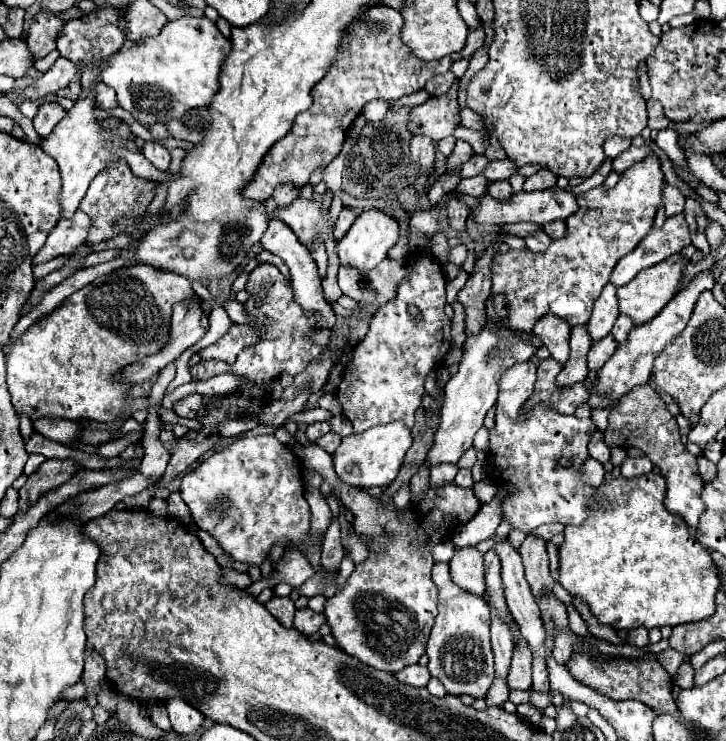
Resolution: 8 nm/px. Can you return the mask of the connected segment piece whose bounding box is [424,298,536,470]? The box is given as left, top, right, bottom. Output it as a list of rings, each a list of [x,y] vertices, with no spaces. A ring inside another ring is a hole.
[[[504,298],[488,300],[486,308],[490,308],[490,324],[486,324],[486,328],[478,336],[470,336],[466,340],[466,344],[464,344],[466,352],[464,352],[462,364],[460,364],[458,372],[444,386],[444,404],[442,404],[442,412],[440,412],[440,426],[434,436],[434,446],[430,448],[426,462],[424,462],[424,466],[428,470],[432,466],[440,466],[440,464],[458,464],[460,456],[468,448],[472,448],[472,438],[482,428],[486,412],[496,404],[498,382],[500,382],[502,374],[516,362],[530,360],[536,352],[536,348],[528,342],[528,338],[532,334],[516,332],[518,338],[506,340],[506,338],[498,338],[492,332],[494,328],[502,328],[500,320],[506,316]],[[494,348],[498,348],[498,356],[492,358]]]

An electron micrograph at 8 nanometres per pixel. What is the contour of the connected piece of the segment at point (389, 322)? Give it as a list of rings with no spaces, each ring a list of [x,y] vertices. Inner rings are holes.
[[[414,252],[406,260],[410,276],[398,286],[398,296],[370,320],[368,334],[356,344],[352,364],[346,366],[336,392],[354,432],[364,432],[394,420],[402,420],[412,428],[414,412],[426,392],[424,380],[430,368],[442,364],[450,348],[450,320],[444,316],[446,278],[442,266],[426,252]],[[408,304],[414,304],[420,310],[418,320],[408,312]]]

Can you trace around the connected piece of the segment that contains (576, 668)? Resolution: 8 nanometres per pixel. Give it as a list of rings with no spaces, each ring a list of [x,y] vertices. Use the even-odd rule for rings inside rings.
[[[572,654],[572,658],[566,662],[570,674],[586,684],[588,688],[606,694],[610,700],[638,700],[650,706],[656,716],[662,714],[672,714],[680,716],[676,702],[672,700],[672,676],[664,670],[660,662],[648,662],[648,660],[612,660],[612,662],[602,662],[590,654]]]

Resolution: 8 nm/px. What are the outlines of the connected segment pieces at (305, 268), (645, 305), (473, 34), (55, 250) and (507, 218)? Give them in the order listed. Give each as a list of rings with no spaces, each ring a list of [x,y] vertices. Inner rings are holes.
[[[270,220],[268,230],[264,232],[264,236],[262,236],[260,242],[262,242],[262,246],[268,252],[280,256],[284,260],[284,264],[290,268],[290,276],[292,276],[292,282],[290,284],[292,284],[292,290],[294,290],[294,302],[302,308],[302,312],[306,316],[316,316],[316,328],[332,328],[334,322],[336,322],[336,316],[334,316],[332,306],[324,300],[316,262],[308,254],[308,250],[300,244],[300,240],[294,236],[294,232],[290,232],[280,220]]]
[[[674,254],[674,256],[670,256],[670,260],[664,260],[662,264],[656,264],[656,266],[650,266],[650,268],[638,272],[632,282],[628,282],[626,286],[618,288],[618,294],[616,296],[618,296],[620,314],[626,314],[628,318],[632,318],[632,324],[634,326],[648,324],[654,316],[658,316],[658,312],[676,294],[676,288],[680,284],[680,276],[682,276],[682,270],[684,270],[686,264],[688,264],[688,260],[684,256]]]
[[[480,28],[480,30],[470,30],[470,32],[468,32],[468,42],[466,42],[466,46],[460,50],[460,56],[462,56],[462,58],[470,58],[482,44],[484,44],[484,30],[482,30],[482,28]]]
[[[80,210],[70,220],[60,220],[32,262],[46,264],[56,256],[72,254],[74,248],[78,248],[80,244],[86,242],[88,228],[90,228],[90,218]]]
[[[546,188],[546,190],[536,190],[536,192],[518,192],[514,194],[508,202],[498,202],[490,198],[490,194],[480,196],[480,206],[474,210],[474,220],[480,224],[490,224],[490,226],[502,226],[502,224],[512,224],[512,222],[534,222],[534,224],[548,224],[554,220],[566,220],[574,212],[578,212],[578,198],[572,190],[564,188]]]

